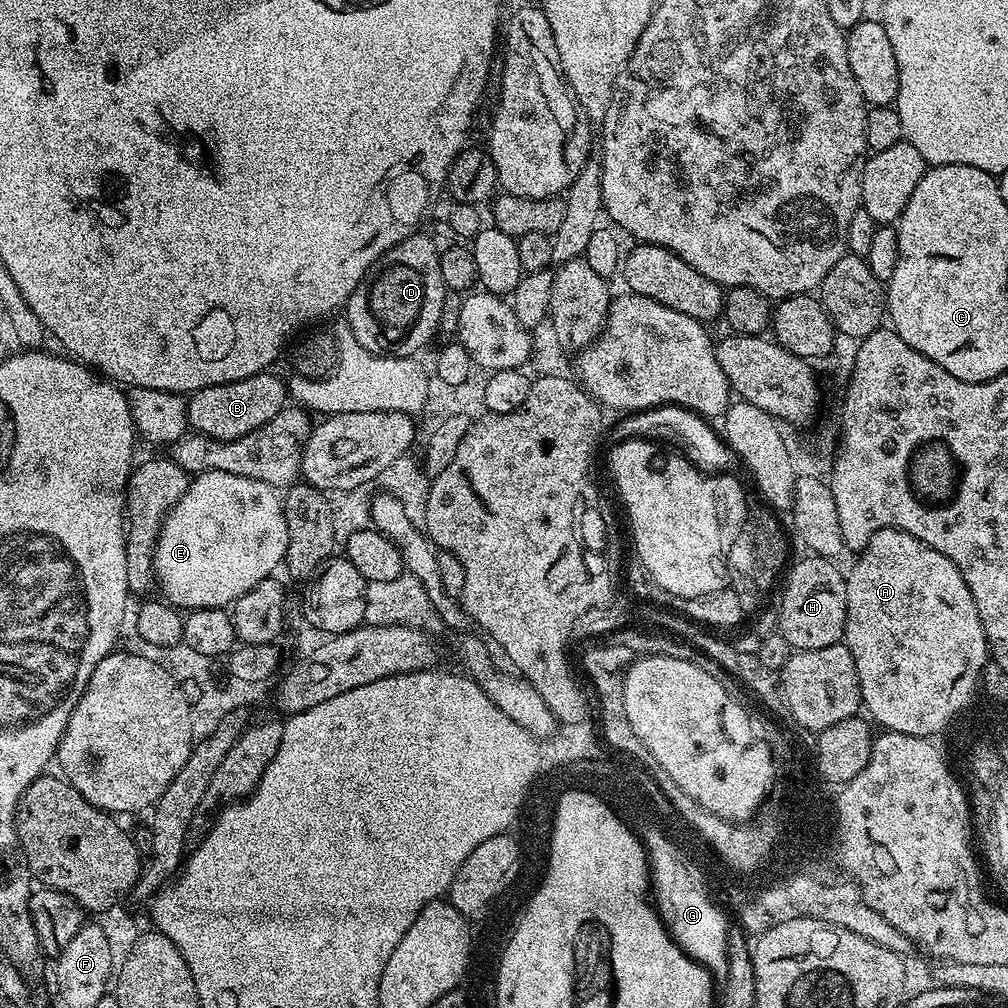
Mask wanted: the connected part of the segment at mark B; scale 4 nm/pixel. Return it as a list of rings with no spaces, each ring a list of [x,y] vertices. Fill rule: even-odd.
[[[268,371],[259,372],[238,382],[226,382],[218,386],[206,386],[191,393],[188,402],[188,426],[211,440],[237,440],[258,426],[266,426],[270,418],[277,416],[289,399],[285,381],[272,377]]]

